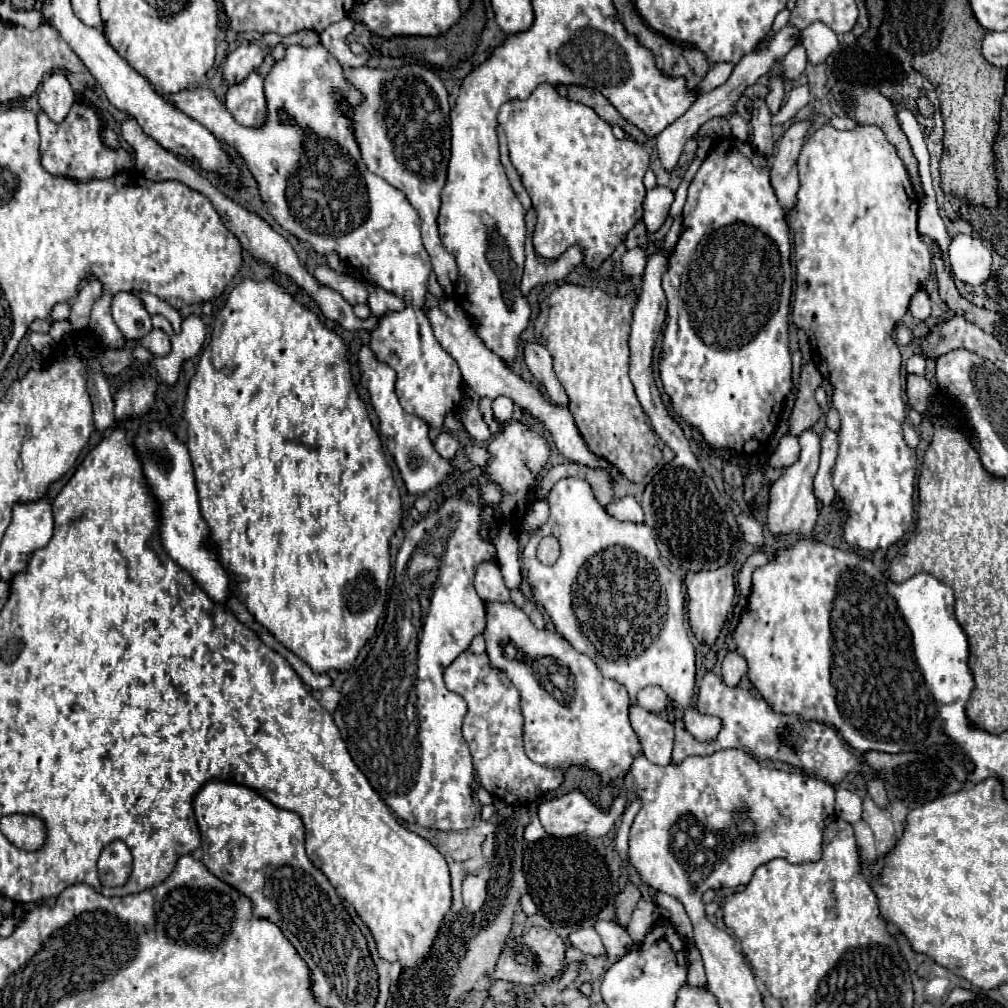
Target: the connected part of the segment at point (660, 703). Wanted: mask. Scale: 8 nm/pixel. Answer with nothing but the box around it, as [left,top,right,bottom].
[637,686,669,712]

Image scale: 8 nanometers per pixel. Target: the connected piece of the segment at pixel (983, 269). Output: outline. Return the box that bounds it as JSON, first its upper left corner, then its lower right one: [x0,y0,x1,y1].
[945,234,991,286]

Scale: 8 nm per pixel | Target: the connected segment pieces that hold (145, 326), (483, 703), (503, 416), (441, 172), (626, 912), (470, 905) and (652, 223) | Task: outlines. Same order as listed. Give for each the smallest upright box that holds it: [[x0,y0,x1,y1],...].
[[111,292,153,340],[445,650,563,806],[495,396,513,422],[341,64,459,296],[617,884,641,926],[463,874,487,912],[643,186,673,234]]

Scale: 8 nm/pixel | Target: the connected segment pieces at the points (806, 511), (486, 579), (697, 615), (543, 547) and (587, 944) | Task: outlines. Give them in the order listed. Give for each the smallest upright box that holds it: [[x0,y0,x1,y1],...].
[[767,430,821,538],[475,562,509,602],[685,562,735,646],[537,536,559,564],[569,928,607,958]]

